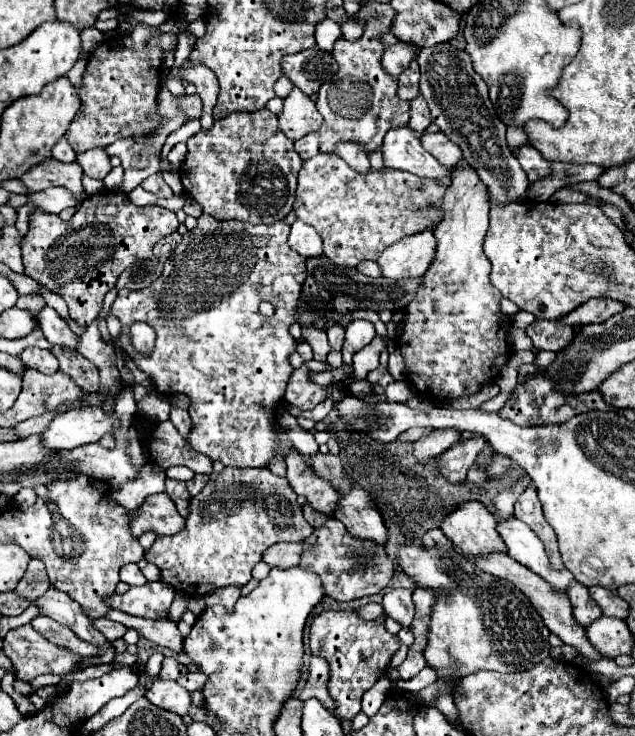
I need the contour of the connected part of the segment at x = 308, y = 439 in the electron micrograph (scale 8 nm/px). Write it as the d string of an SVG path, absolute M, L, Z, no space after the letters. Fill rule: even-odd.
M293 423L287 433L289 433L289 437L291 437L291 441L293 441L293 445L295 445L297 451L301 451L301 453L305 453L305 455L317 453L315 437L313 437L309 431L305 431L305 429L301 429L297 423Z

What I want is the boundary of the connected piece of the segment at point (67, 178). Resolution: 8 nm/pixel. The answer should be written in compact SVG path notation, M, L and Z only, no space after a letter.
M49 159L33 169L29 169L21 181L25 183L25 187L33 193L33 191L45 191L49 187L65 187L69 189L75 197L79 197L83 191L81 185L81 177L83 177L83 169L79 163L61 163L55 159Z

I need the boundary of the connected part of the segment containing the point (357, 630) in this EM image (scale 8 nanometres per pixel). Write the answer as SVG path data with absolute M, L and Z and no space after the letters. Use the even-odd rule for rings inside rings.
M323 611L313 617L311 629L311 653L323 657L331 669L329 693L337 701L335 715L339 719L353 719L361 711L361 697L367 689L371 689L381 675L389 671L389 661L399 649L397 635L387 633L375 621L363 621L355 615L355 611Z

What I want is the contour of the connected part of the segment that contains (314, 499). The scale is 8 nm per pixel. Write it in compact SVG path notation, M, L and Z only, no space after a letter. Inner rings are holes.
M291 449L287 453L287 479L297 495L305 495L309 505L327 517L333 517L333 509L337 509L337 491L323 479L319 479L303 461L303 457Z

